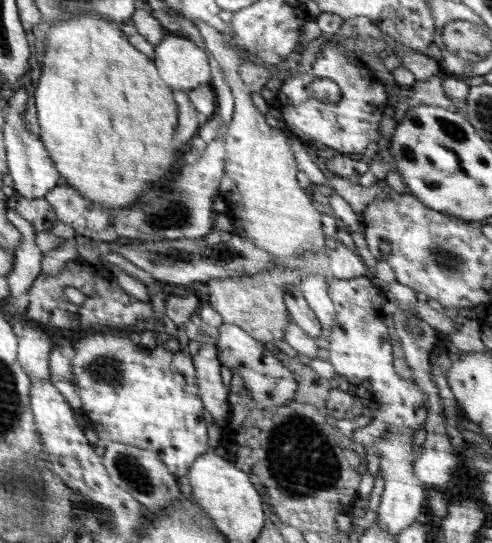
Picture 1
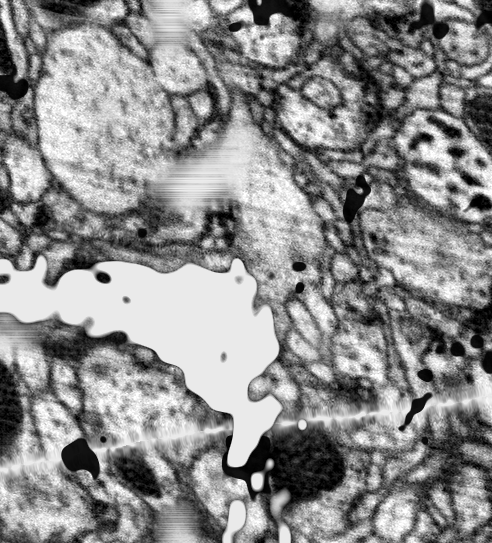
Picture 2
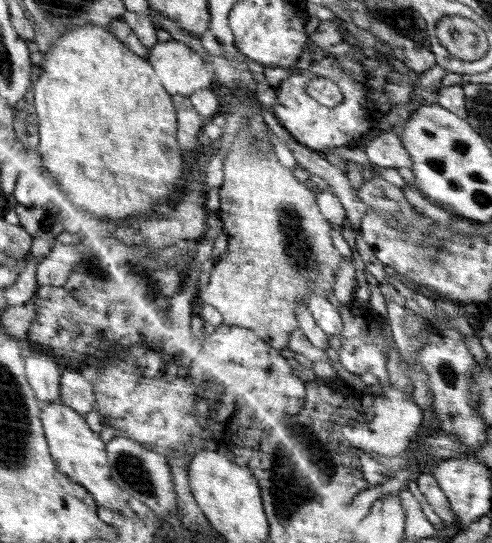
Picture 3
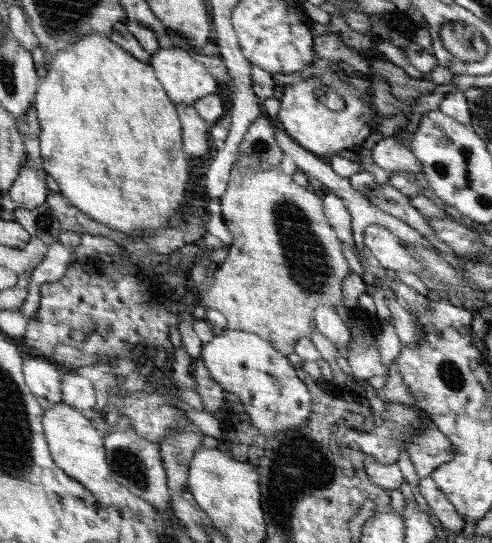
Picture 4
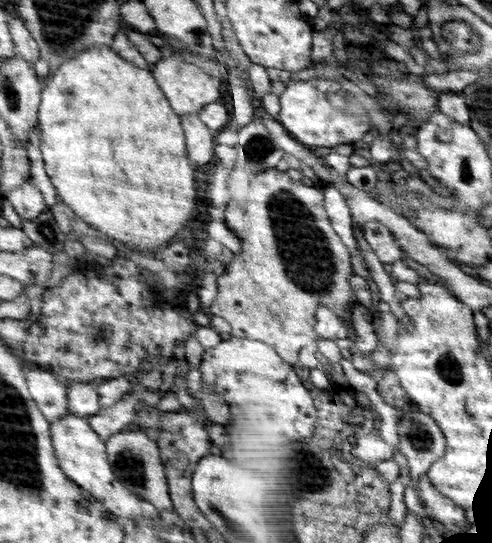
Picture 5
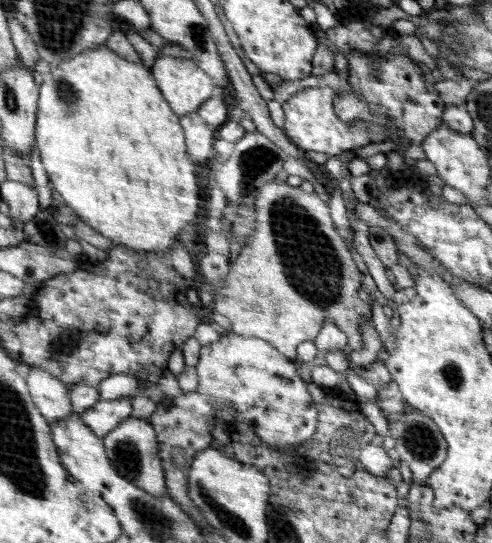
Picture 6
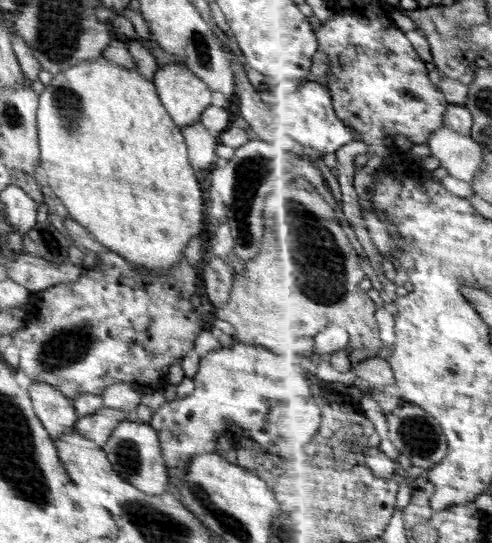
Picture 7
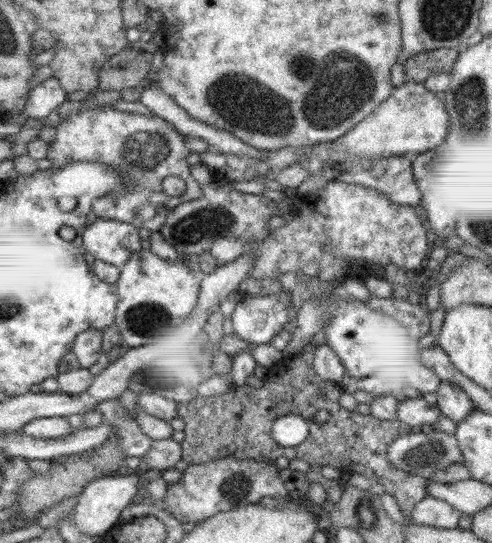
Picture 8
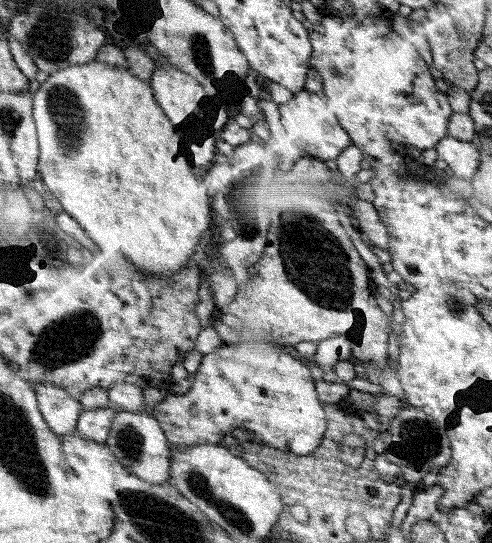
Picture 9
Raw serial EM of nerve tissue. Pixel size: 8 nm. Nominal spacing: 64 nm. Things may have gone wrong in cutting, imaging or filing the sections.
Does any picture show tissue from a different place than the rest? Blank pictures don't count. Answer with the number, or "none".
8

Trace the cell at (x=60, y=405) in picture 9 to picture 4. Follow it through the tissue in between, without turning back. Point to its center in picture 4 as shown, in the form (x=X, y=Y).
(x=44, y=377)

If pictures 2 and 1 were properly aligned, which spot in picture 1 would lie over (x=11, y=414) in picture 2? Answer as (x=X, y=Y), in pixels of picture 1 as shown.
(x=15, y=413)

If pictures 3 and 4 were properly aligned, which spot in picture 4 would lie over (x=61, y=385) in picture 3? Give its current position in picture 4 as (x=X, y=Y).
(x=58, y=382)

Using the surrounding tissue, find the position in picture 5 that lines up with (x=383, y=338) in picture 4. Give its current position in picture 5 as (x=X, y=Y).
(x=381, y=332)

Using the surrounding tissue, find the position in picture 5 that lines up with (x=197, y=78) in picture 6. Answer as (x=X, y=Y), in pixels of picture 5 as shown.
(x=199, y=84)

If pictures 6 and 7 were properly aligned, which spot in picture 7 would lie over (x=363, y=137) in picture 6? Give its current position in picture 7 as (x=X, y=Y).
(x=363, y=132)

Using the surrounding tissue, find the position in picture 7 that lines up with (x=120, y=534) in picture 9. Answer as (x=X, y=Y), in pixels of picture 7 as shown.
(x=117, y=541)

